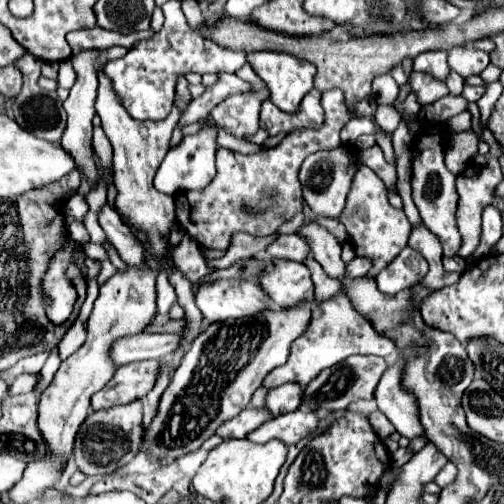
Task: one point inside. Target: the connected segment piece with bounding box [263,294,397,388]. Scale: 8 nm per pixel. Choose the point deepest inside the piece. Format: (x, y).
(337, 330)

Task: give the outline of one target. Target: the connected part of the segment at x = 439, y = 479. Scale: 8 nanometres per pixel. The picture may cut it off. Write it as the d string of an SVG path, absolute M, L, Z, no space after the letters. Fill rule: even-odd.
M449 462L449 464L435 476L433 482L435 482L439 488L445 488L445 486L449 486L449 484L455 480L455 476L457 476L457 468L455 468L453 462Z

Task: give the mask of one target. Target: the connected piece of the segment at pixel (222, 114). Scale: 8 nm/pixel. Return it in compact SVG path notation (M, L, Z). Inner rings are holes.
M267 88L229 96L211 110L211 118L237 138L245 138L259 130L259 108L267 98Z

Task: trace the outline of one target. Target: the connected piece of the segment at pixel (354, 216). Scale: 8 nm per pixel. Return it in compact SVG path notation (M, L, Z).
M363 164L359 166L357 174L353 176L353 184L347 194L347 204L345 204L345 210L339 220L347 228L351 244L355 242L353 244L355 254L369 256L373 260L373 272L369 272L369 276L377 276L377 272L381 268L385 268L385 264L389 264L407 246L407 238L411 232L411 224L409 224L405 212L397 210L389 204L387 188L385 188L383 180L371 168L365 168Z

